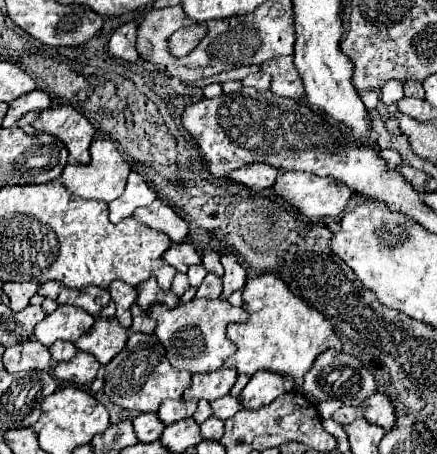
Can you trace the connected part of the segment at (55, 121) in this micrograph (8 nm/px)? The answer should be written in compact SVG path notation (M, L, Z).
M66 104L42 110L32 126L38 132L46 132L64 142L70 152L70 160L80 164L90 162L90 144L94 138L94 128L76 108Z

